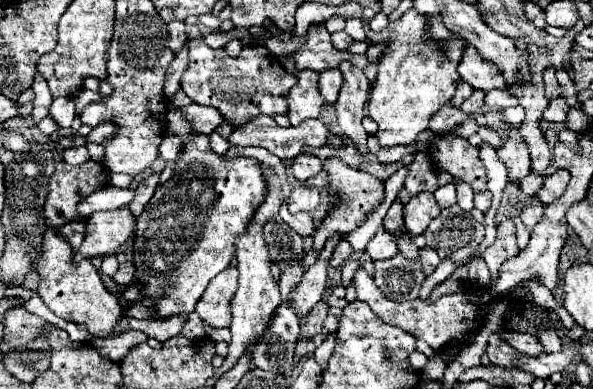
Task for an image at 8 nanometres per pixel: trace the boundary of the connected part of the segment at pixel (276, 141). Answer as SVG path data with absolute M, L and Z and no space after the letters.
M258 115L252 121L244 123L230 135L234 147L256 145L268 149L280 159L290 159L300 155L304 145L322 147L326 143L326 125L320 119L306 119L298 127L278 127L276 121L268 115Z

